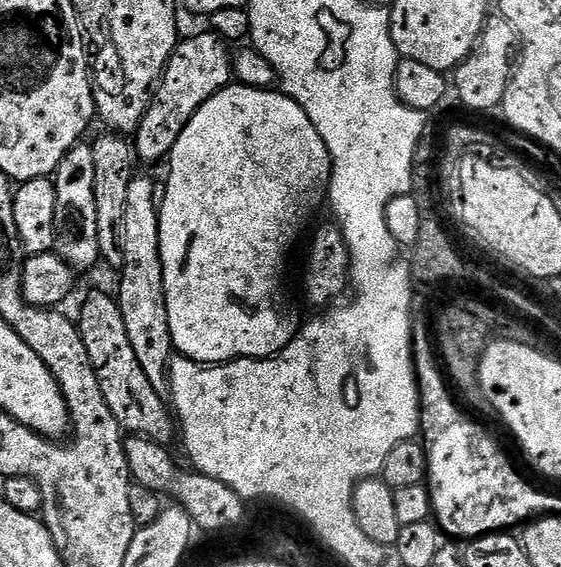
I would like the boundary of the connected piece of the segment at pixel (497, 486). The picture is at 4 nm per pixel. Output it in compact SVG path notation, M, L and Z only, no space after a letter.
M435 404L431 408L431 424L421 424L421 432L425 439L427 450L427 479L425 481L431 494L431 511L440 529L448 537L490 536L492 532L511 530L514 524L526 525L528 522L544 515L535 504L531 508L531 496L540 496L544 489L530 484L517 469L511 465L511 460L499 449L499 444L479 424L474 424L456 404Z

